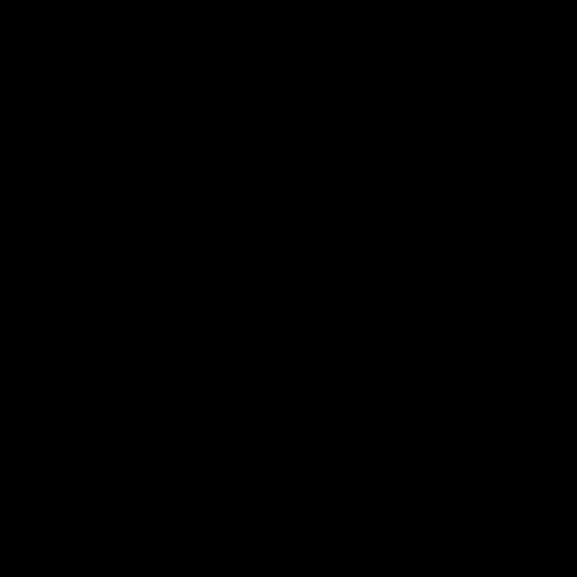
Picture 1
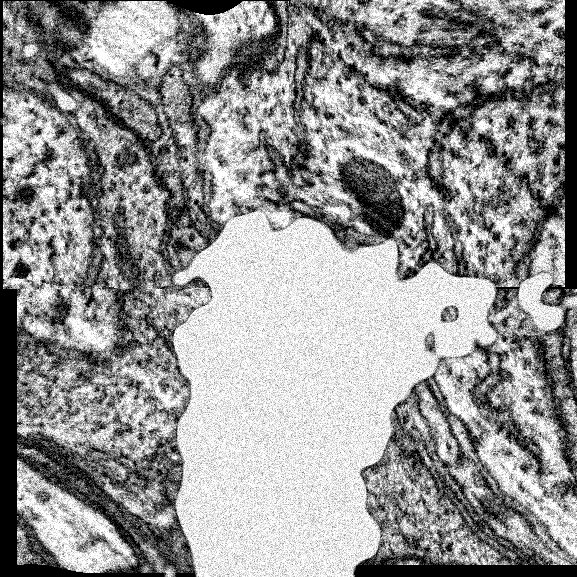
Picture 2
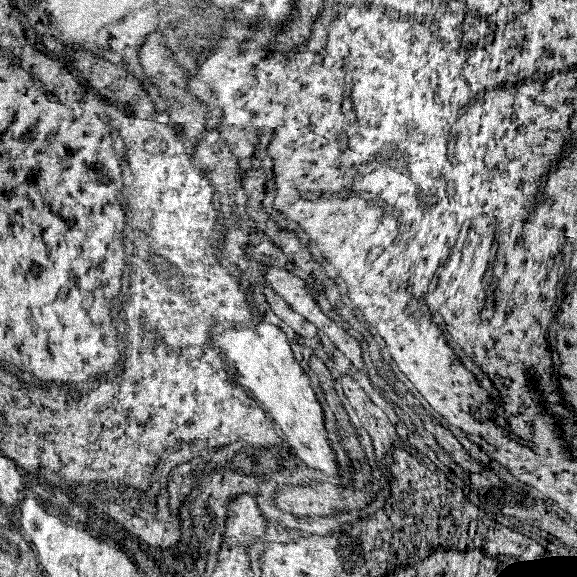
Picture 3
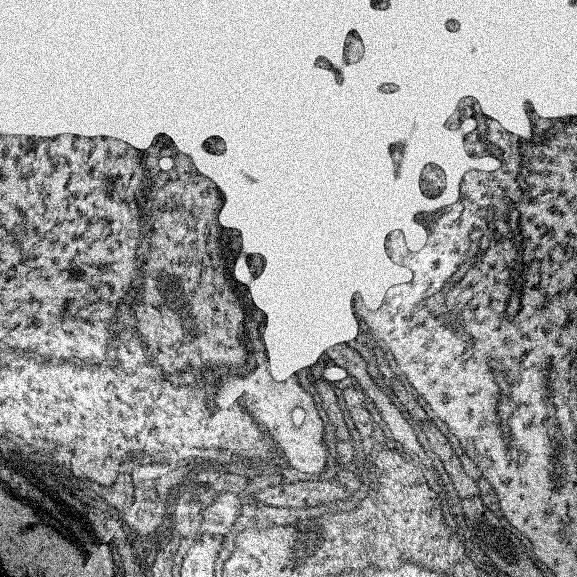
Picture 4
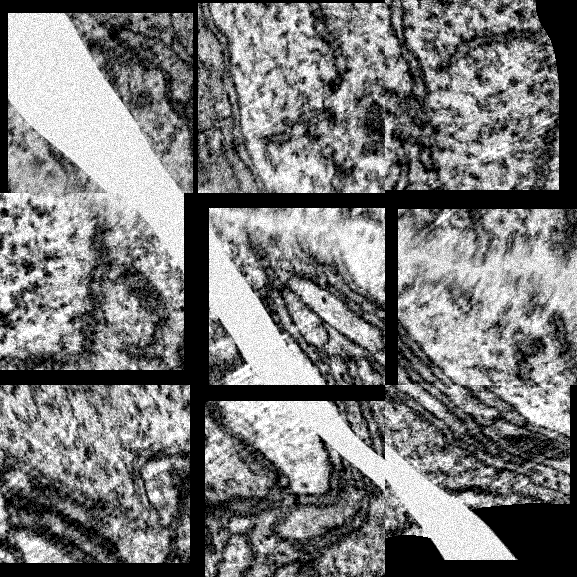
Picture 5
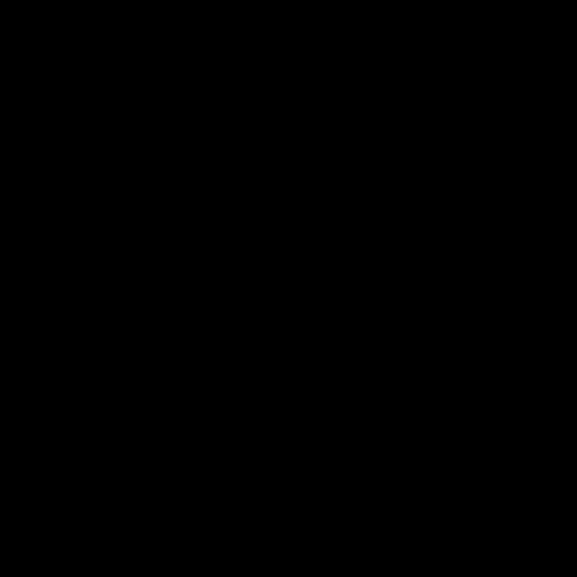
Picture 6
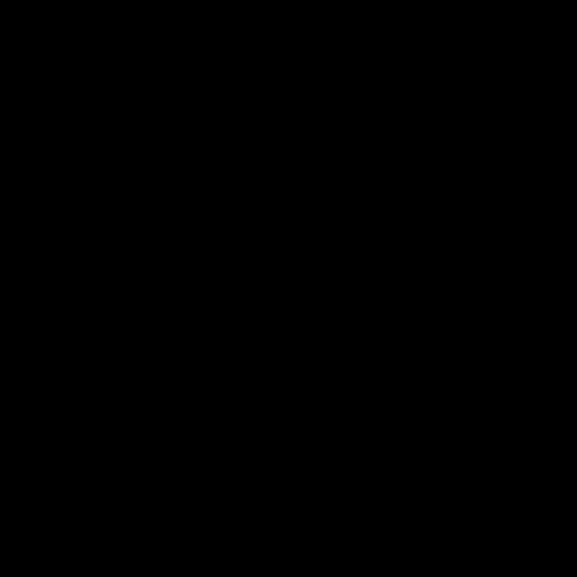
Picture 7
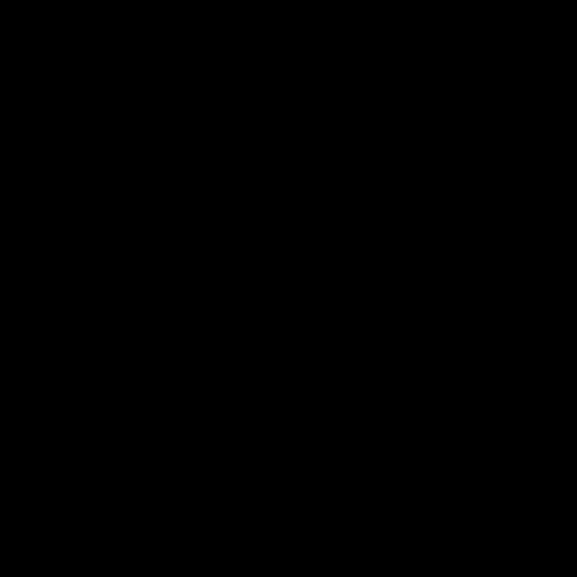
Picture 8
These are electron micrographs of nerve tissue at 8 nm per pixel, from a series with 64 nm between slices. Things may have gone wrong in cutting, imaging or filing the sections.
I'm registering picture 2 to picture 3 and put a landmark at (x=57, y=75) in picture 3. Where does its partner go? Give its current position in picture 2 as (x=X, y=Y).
(x=92, y=107)

